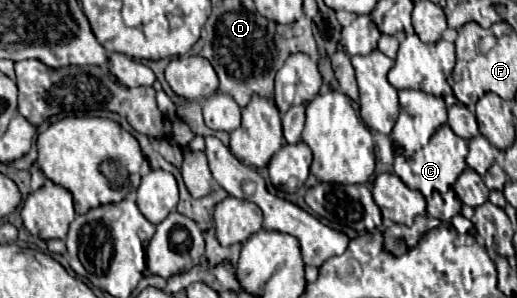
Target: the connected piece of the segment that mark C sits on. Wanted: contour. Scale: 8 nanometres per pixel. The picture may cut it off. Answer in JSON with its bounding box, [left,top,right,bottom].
[393,124,467,219]

